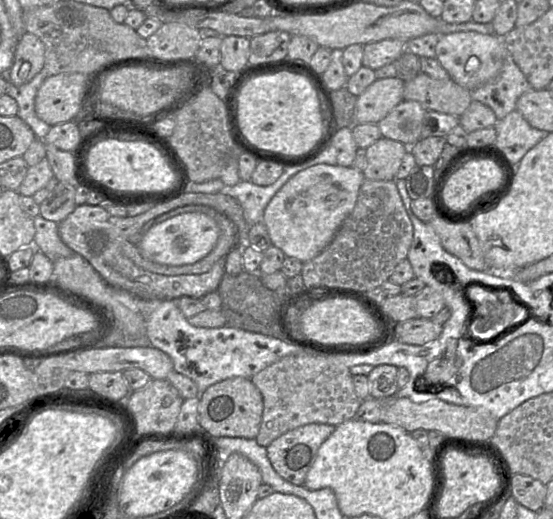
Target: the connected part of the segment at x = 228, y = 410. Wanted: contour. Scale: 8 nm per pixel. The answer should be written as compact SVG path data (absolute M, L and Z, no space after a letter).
M233 377L209 386L201 395L198 406L199 427L208 431L212 437L240 437L256 439L262 421L263 398L250 378Z

